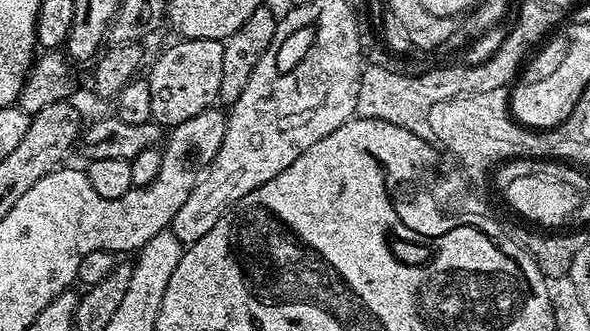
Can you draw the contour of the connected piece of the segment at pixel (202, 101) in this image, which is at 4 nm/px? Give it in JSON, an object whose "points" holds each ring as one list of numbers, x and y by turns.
{"points":[[177,39,157,57,153,70,147,73,151,87,151,118,162,127,172,127,195,119,204,109,218,104,221,92,219,82,223,80,224,41,215,39]]}

